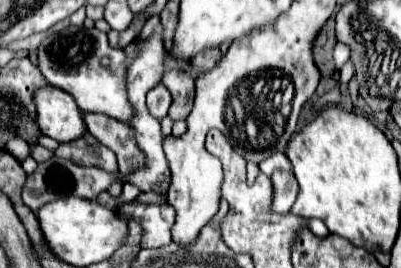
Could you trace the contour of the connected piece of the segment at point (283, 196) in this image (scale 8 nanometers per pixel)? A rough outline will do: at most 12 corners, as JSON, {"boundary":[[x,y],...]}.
{"boundary":[[276,171],[272,209],[288,213],[298,195],[292,171]]}

